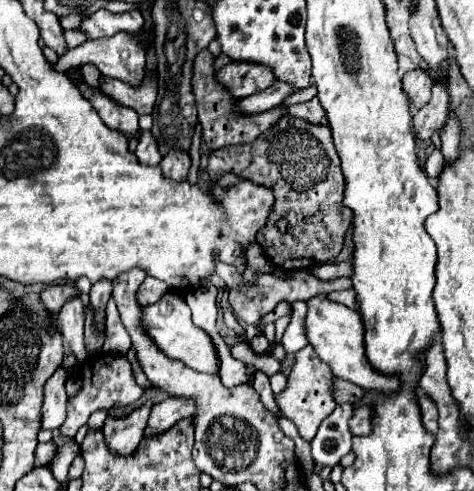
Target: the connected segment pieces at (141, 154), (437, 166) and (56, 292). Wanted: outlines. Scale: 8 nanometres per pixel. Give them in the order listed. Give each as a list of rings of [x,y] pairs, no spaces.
[[[139,131],[139,145],[135,149],[135,155],[143,165],[159,165],[161,153],[151,131]]]
[[[435,147],[435,149],[433,149],[433,153],[429,155],[427,163],[425,163],[425,171],[427,171],[427,175],[429,175],[429,177],[437,179],[437,175],[439,175],[441,167],[443,167],[443,153],[441,153],[441,149],[439,149],[439,147]]]
[[[57,283],[51,285],[49,289],[41,291],[41,301],[45,303],[47,309],[51,309],[51,313],[59,313],[59,309],[65,305],[67,299],[77,297],[79,291],[71,285],[71,283]]]

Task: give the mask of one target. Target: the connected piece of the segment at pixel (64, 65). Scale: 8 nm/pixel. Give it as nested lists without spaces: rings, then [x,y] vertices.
[[[143,27],[143,33],[139,33],[139,37],[127,37],[127,33],[117,33],[115,37],[85,41],[83,45],[79,45],[75,49],[69,49],[63,57],[59,57],[55,69],[57,71],[67,71],[69,67],[81,67],[85,63],[97,65],[103,75],[121,79],[129,85],[139,85],[141,79],[143,79],[145,63],[147,63],[147,27]]]

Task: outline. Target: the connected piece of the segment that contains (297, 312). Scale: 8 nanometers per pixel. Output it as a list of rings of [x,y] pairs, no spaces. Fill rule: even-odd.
[[[303,301],[293,303],[291,321],[289,321],[289,325],[283,333],[283,339],[281,339],[281,345],[287,353],[297,353],[301,347],[305,347],[309,343],[305,329],[303,329],[303,317],[305,315],[307,315],[307,303],[303,303]]]

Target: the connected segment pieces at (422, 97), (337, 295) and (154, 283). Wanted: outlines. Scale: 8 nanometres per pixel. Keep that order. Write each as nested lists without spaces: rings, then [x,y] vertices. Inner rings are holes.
[[[421,67],[407,71],[403,77],[403,89],[411,97],[415,109],[421,109],[431,99],[431,87],[433,81],[431,77],[427,77],[427,71]]]
[[[347,289],[347,291],[333,291],[333,293],[329,293],[327,297],[329,297],[331,301],[339,301],[339,303],[343,303],[343,305],[347,305],[347,307],[351,307],[351,309],[357,309],[357,311],[359,311],[355,289]]]
[[[145,277],[145,281],[141,283],[141,287],[137,291],[137,301],[139,301],[139,305],[153,305],[167,291],[169,291],[167,283],[163,283],[163,281],[155,279],[155,277]]]

